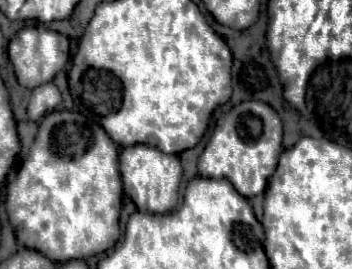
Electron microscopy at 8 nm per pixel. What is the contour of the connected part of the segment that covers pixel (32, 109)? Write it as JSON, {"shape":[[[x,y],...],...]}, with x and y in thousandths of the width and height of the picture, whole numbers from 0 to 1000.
{"shape":[[[148,305],[97,327],[91,357],[85,357],[85,379],[80,379],[80,439],[97,446],[97,454],[119,446],[131,424],[159,409],[170,372],[176,372],[170,342]]]}

